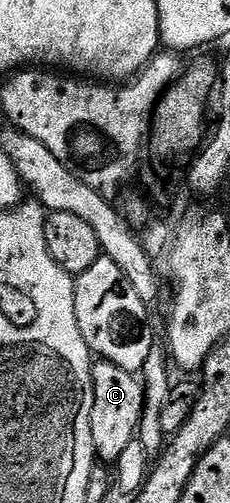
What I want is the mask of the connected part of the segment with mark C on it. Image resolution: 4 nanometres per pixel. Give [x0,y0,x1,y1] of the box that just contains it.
[89,359,145,465]

